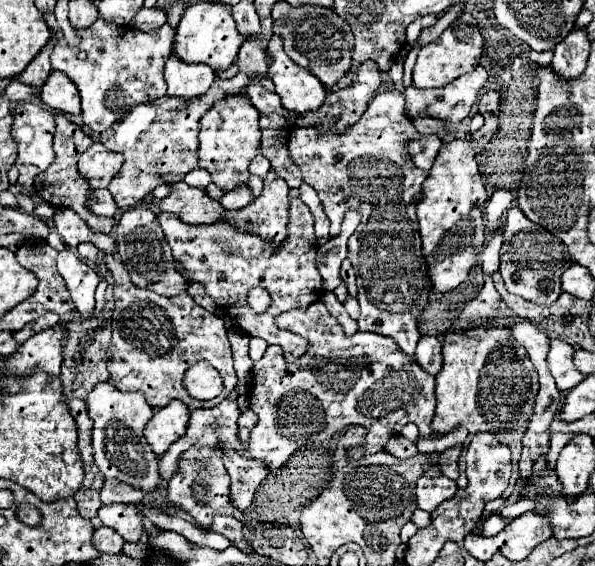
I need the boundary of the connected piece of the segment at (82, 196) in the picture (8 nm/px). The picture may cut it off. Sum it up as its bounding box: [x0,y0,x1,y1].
[34,114,114,234]

